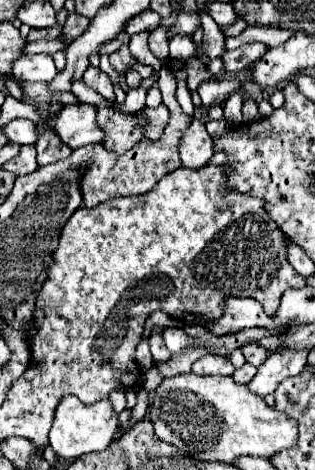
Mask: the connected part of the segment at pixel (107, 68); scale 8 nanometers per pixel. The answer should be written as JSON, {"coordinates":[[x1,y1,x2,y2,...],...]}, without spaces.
{"coordinates":[[101,55,100,56,100,63,99,63,99,68,105,72,111,79,112,83,114,85,119,86,119,73,117,73,112,66,110,65,109,55]]}

